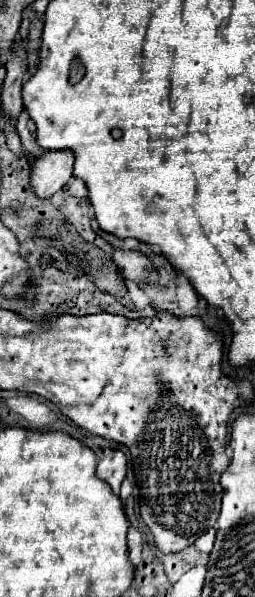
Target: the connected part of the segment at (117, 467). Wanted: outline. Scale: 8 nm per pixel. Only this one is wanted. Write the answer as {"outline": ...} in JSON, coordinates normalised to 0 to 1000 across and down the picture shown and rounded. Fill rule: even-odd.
{"outline":[[[467,752],[420,755],[412,765],[380,776],[380,799],[420,806],[443,826],[467,826],[467,812],[490,802],[490,789],[498,789],[498,765]]]}

